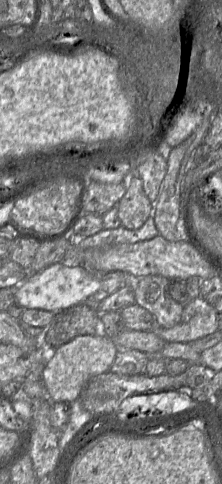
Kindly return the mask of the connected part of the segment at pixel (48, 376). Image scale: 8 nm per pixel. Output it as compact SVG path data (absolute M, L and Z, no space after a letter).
M103 333L76 336L55 350L46 350L43 380L50 401L71 403L78 399L91 378L110 371L118 351L115 341Z

